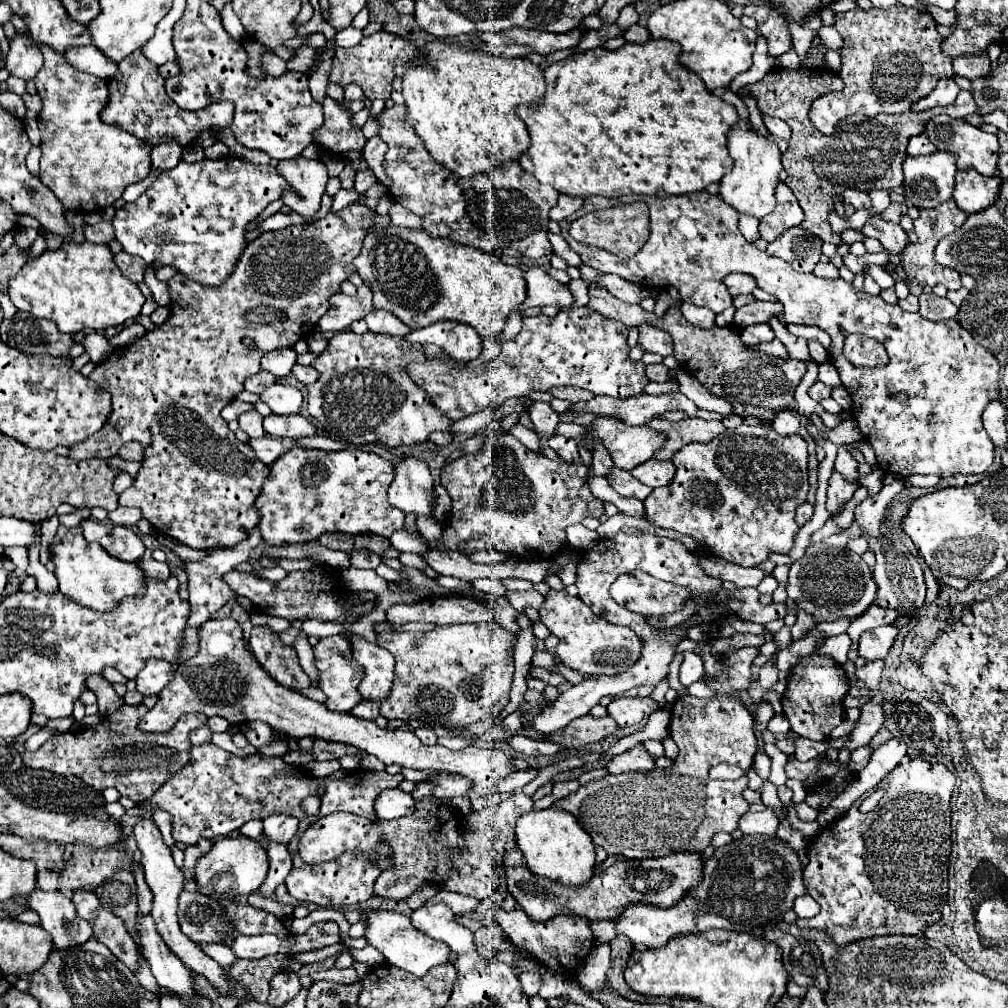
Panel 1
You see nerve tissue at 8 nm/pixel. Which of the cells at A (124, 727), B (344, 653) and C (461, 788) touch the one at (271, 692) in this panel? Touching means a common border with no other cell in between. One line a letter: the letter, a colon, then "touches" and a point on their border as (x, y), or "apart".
A: touches (173, 724)
B: touches (335, 711)
C: touches (462, 776)

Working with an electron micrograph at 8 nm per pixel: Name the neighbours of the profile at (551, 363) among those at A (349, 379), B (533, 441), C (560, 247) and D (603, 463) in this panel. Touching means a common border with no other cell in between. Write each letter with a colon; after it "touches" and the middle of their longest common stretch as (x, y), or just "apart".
A: touches (426, 391)
B: apart
C: apart
D: apart

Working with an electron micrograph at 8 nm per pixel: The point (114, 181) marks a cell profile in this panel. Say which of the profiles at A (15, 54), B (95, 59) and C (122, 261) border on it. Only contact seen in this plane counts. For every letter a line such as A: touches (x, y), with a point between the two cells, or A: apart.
A: touches (37, 47)
B: touches (81, 70)
C: apart

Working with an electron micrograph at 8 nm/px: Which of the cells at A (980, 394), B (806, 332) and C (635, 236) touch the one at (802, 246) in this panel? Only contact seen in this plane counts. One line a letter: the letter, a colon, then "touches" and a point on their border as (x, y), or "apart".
A: touches (787, 263)
B: apart
C: apart

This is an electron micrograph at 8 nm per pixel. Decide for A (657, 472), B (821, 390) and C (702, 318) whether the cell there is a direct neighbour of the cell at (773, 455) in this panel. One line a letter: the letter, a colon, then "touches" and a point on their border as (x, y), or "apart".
A: touches (672, 479)
B: apart
C: apart

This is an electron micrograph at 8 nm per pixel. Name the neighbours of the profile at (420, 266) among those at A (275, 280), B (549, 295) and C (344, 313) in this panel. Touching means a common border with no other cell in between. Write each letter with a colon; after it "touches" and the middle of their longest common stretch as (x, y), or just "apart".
A: touches (359, 252)
B: touches (525, 283)
C: touches (371, 294)

